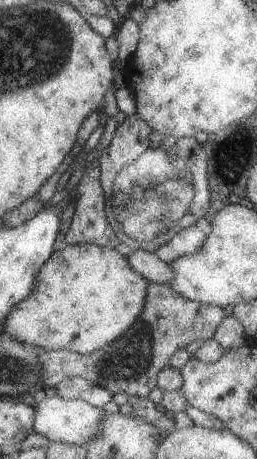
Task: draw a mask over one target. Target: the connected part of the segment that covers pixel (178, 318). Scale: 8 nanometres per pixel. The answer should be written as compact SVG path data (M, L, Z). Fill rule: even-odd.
M151 283L142 316L116 342L86 355L65 349L38 349L42 366L42 382L38 386L40 389L56 387L66 377L83 377L114 394L123 392L128 396L147 397L158 387L158 374L170 365L170 358L194 340L213 338L225 320L224 316L226 314L220 306L188 300L182 294L176 294L170 283Z

